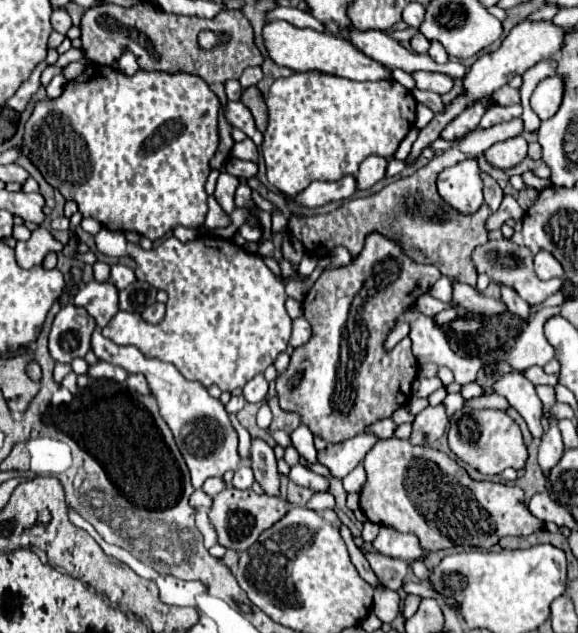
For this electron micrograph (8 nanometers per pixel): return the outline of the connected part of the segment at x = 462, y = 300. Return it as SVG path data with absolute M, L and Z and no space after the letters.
M453 281L453 303L457 303L469 313L485 315L485 317L499 315L505 309L501 301L481 297L473 287L469 287L467 283L457 283L457 281Z

